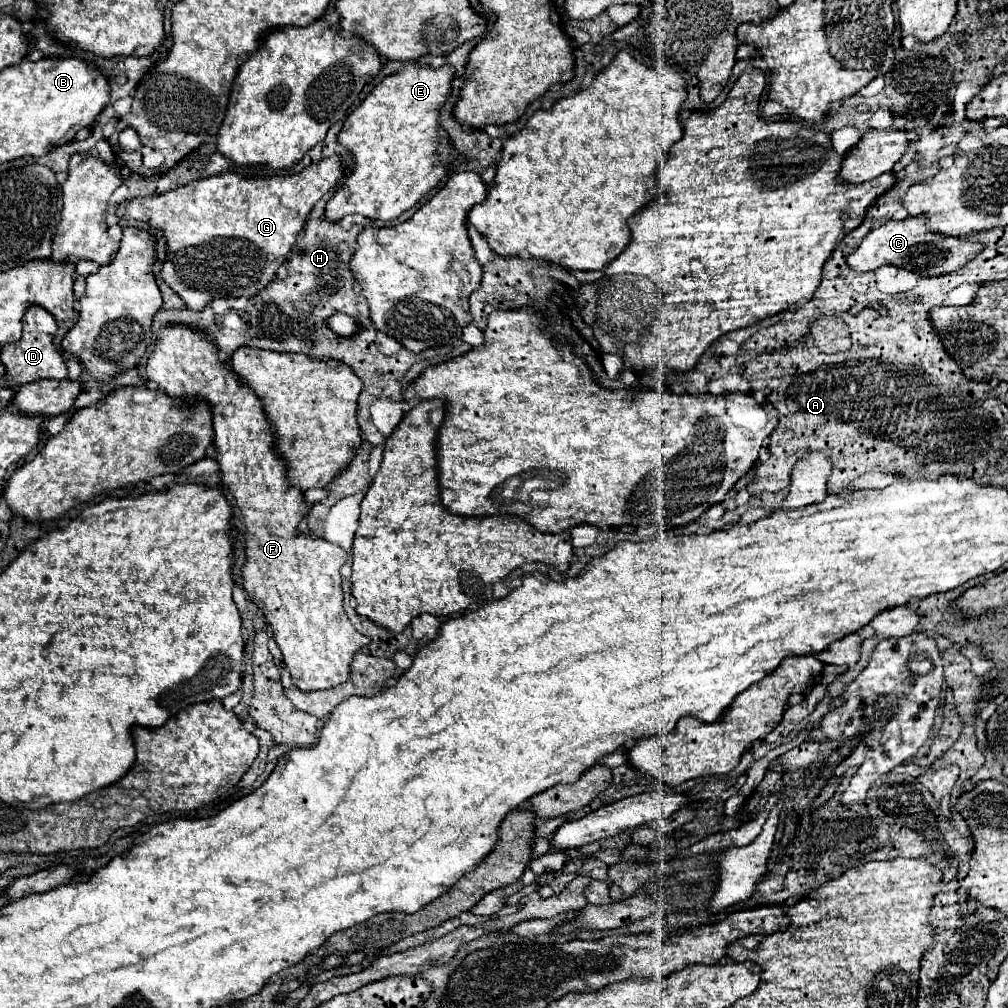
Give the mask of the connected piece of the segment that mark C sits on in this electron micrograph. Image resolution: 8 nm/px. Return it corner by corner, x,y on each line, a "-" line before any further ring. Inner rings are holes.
916,216
906,220
886,220
880,226
872,228
868,236
862,240
858,250
848,256
848,264
854,270
866,272
876,270
884,264
900,266
906,270
912,270
920,276
936,276
936,274
950,274
958,268
962,268
966,262
970,262
974,256
978,256
984,248
980,242
970,242
966,236
946,236
946,234
934,234
926,226
928,218

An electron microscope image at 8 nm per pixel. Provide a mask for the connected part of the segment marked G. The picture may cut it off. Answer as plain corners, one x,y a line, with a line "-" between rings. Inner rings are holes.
338,156
324,158
306,170
292,176
268,176
268,178
244,178
236,172
226,172
210,178
196,180
160,196
134,198
122,202
116,208
118,218
140,220
162,232
168,246
168,258
162,264
164,282
184,300
186,308
202,310
216,298
252,298
264,286
268,286
278,266
290,254
298,232
302,230
314,204
344,176
344,166

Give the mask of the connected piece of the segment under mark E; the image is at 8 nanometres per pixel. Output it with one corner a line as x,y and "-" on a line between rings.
408,64
400,72
386,76
364,100
362,104
346,118
342,130
338,132
338,142
354,156
354,170
346,178
342,192
340,188
326,204
326,220
338,222
348,214
360,214
370,220
394,220
406,210
414,208
420,198
424,198
446,174
450,160
456,158
452,150
450,136
442,126
438,126
438,108
444,104
452,88
454,70
442,66
432,70
420,64

